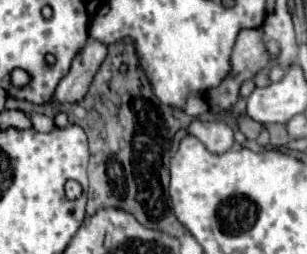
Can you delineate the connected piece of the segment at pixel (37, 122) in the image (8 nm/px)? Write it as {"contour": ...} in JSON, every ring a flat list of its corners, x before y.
{"contour":[[30,113,30,117,32,117,32,125,34,125,36,131,44,131,44,133,48,133,48,131,54,131,54,129,56,129,54,121,52,121,50,117,42,115,42,113]]}

